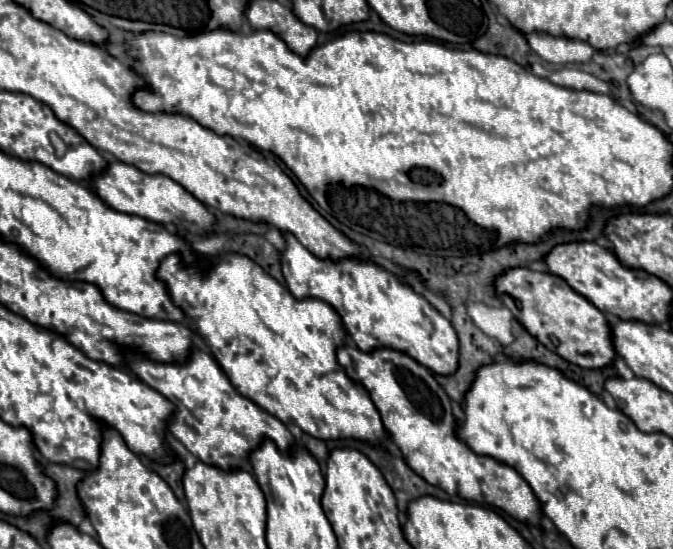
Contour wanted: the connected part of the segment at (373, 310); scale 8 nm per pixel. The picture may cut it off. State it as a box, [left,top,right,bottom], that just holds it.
[281,233,459,375]

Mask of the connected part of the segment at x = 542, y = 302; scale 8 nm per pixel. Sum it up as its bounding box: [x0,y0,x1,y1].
[495,269,615,369]

